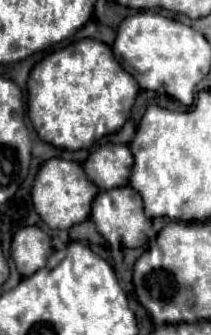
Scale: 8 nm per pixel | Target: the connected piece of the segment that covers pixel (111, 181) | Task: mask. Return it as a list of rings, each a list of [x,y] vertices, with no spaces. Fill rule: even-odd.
[[[106,143],[100,145],[84,161],[84,171],[96,183],[98,189],[106,191],[106,189],[128,185],[132,165],[134,165],[134,157],[128,145]]]

